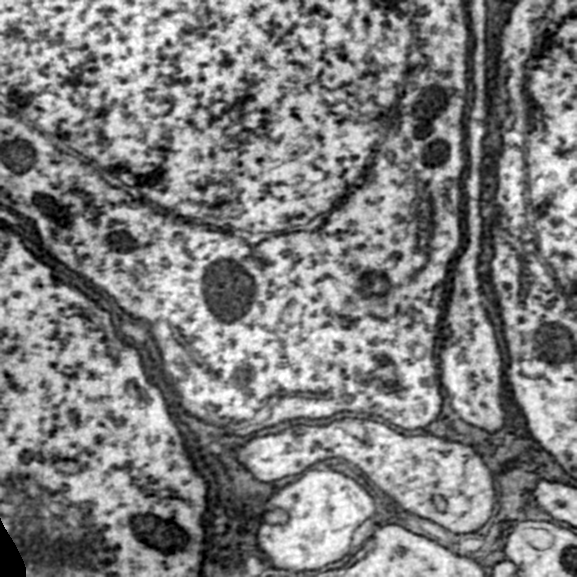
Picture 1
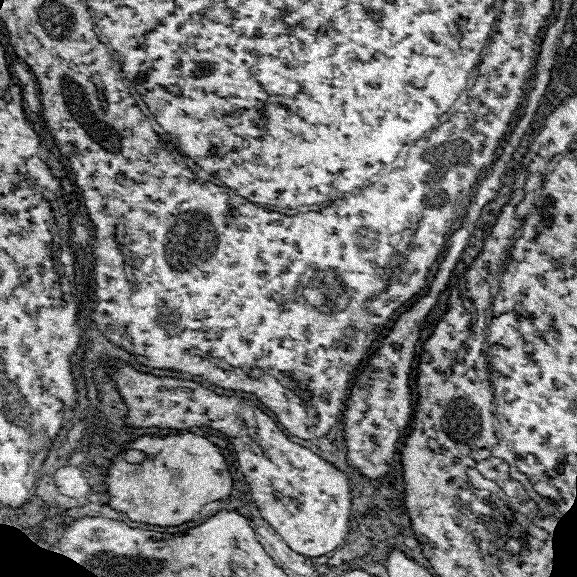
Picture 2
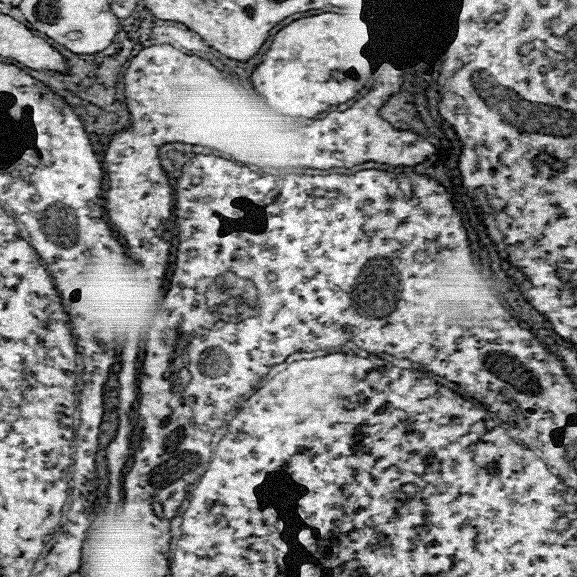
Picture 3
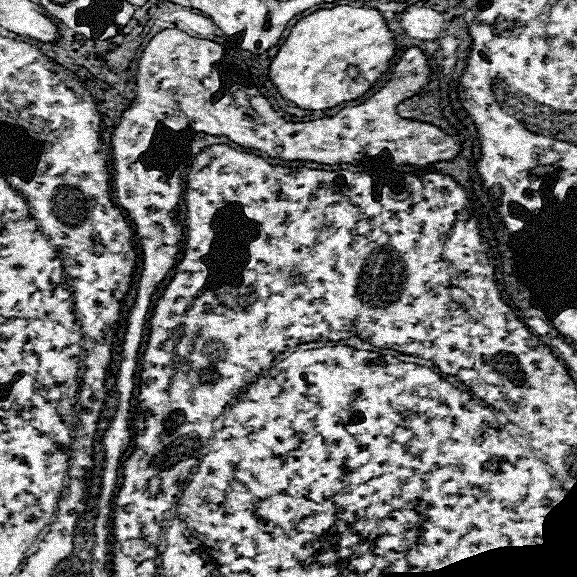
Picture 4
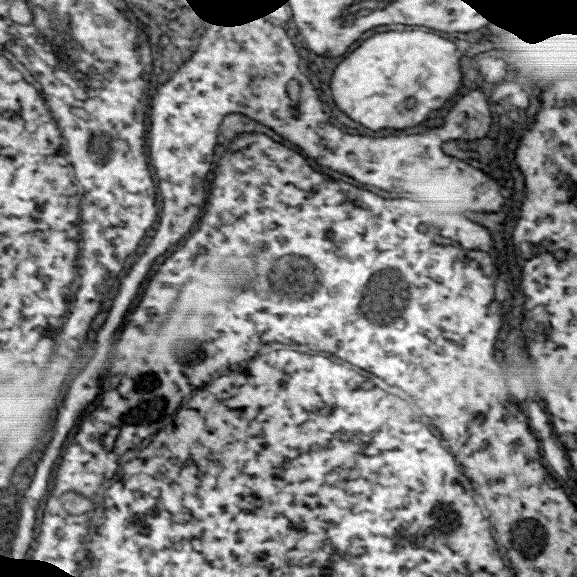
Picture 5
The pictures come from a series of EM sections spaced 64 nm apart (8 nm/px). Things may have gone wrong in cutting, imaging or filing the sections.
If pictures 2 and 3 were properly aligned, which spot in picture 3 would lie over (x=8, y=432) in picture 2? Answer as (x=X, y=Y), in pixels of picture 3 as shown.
(x=478, y=52)

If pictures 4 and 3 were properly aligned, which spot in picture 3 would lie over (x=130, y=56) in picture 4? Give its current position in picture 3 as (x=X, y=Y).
(x=116, y=72)

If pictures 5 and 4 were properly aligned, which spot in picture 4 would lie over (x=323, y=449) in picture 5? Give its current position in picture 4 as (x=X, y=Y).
(x=365, y=434)

